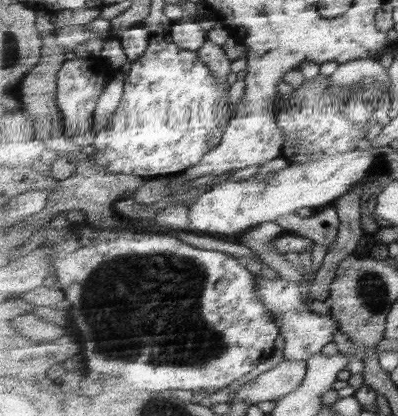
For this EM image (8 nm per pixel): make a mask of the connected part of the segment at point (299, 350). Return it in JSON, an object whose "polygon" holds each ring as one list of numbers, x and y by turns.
{"polygon":[[255,276,255,287,259,298,265,308,273,315,273,319,279,327,279,332,284,339,284,359,308,360,319,353,329,341,333,341,333,335,340,329,340,322,325,315,312,312,306,308,303,302,303,293,297,282,283,279,263,279]]}

